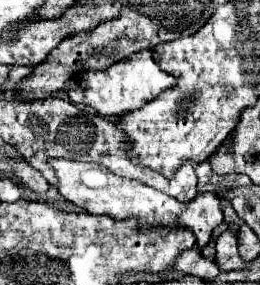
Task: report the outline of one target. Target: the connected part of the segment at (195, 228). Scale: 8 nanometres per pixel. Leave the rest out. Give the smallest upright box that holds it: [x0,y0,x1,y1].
[48,158,224,248]

